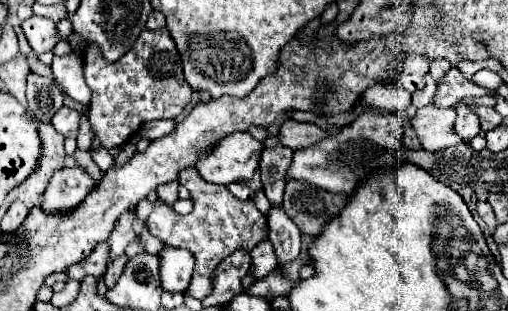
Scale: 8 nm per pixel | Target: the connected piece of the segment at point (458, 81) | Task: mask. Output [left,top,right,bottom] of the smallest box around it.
[437,69,489,107]

